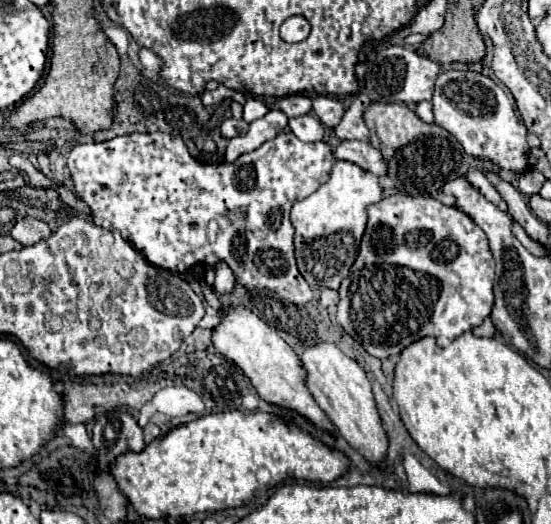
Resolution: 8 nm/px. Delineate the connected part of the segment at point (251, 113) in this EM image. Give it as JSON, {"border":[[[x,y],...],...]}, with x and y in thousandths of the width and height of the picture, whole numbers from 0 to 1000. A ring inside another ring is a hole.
{"border":[[[448,187],[448,195],[445,195],[445,214],[441,214],[441,229],[445,229],[445,233],[459,233],[459,229],[481,221],[485,214],[488,214],[488,206],[485,206],[474,191],[466,191],[466,187]]]}

